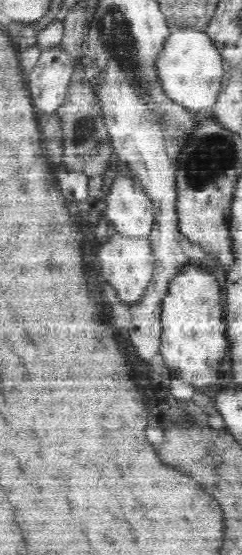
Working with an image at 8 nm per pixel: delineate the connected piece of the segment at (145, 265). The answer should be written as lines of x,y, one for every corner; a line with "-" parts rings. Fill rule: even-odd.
113,235
106,238
103,246
99,248
99,260
101,260
101,270
107,282
117,292
118,300
135,306
146,294
147,287
153,280
154,258
151,250
150,239
148,237
124,237

